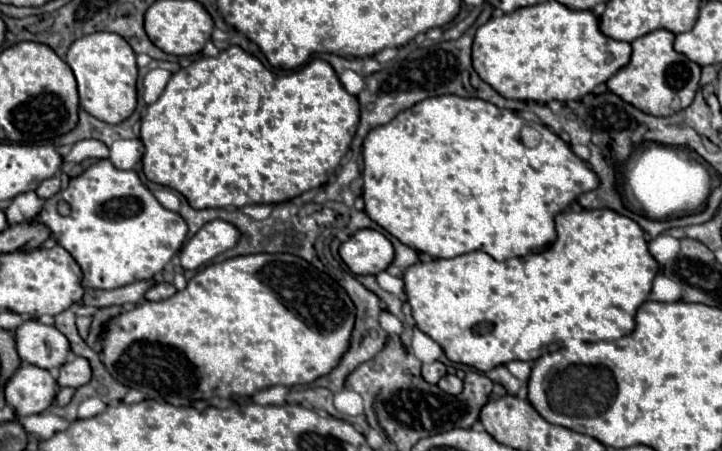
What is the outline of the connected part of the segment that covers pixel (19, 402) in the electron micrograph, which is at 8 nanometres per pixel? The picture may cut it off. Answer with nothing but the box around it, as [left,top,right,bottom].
[5,363,57,415]

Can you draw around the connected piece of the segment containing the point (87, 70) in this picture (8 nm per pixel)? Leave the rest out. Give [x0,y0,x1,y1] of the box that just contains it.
[65,33,137,123]

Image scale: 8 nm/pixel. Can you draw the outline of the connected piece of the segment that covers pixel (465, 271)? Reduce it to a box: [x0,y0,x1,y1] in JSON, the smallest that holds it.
[403,209,659,371]

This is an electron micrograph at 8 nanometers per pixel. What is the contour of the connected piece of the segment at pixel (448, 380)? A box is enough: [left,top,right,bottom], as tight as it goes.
[437,375,463,395]

